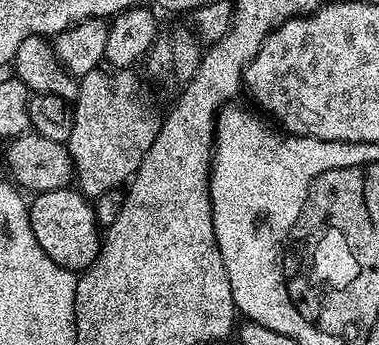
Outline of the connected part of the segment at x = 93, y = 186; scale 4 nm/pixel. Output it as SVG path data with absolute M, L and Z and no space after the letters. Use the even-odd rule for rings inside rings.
M97 68L79 79L80 91L74 100L72 127L66 139L68 155L72 157L74 182L81 194L89 200L95 200L106 192L123 187L142 164L150 144L160 131L161 111L152 110L146 99L140 98L140 82L128 68L113 72L108 68Z

